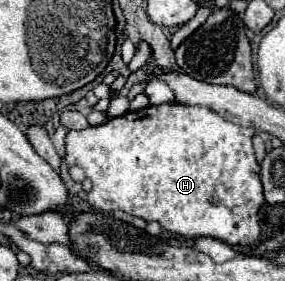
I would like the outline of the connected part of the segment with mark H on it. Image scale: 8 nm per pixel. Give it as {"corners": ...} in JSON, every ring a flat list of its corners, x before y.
{"corners":[[166,102,108,118,104,124,70,130,66,134,66,164,80,166,92,182,88,202,102,212,124,210,146,222,158,222,164,230,184,236,210,236,230,246,254,246,260,236,258,210,264,204,260,166,254,158,254,128,242,128,224,120,210,108]]}

